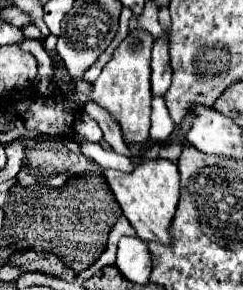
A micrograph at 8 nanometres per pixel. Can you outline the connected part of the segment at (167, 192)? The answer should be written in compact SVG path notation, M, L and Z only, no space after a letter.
M148 159L138 163L132 173L122 173L116 169L106 169L104 179L110 185L116 201L122 207L122 213L136 229L136 235L144 241L162 241L170 239L168 227L176 213L178 195L180 195L180 175L178 165L170 159Z

